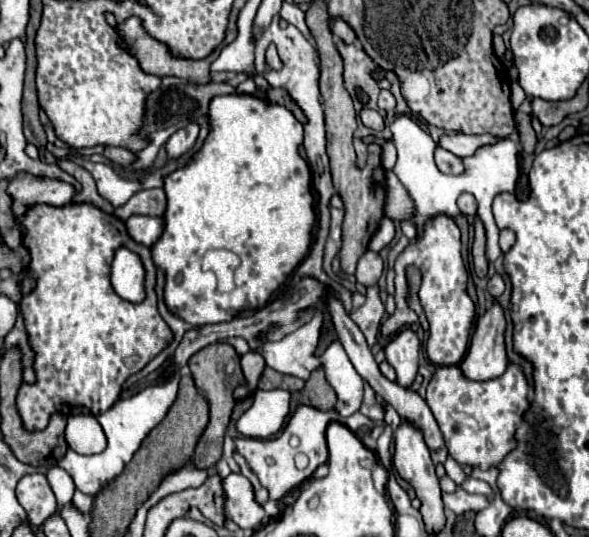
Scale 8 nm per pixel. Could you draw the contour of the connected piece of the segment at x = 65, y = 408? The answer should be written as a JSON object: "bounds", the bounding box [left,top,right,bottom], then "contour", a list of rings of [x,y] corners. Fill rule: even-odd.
{"bounds":[17,203,173,431],"contour":[[[69,203],[69,207],[33,207],[33,211],[29,211],[29,215],[21,219],[21,223],[27,227],[25,245],[31,251],[31,271],[37,275],[35,291],[29,297],[23,297],[19,303],[25,327],[31,337],[31,345],[37,353],[37,383],[21,385],[17,407],[25,427],[31,431],[39,431],[47,427],[49,415],[53,413],[61,413],[65,417],[77,413],[99,415],[113,407],[125,379],[141,371],[155,355],[159,355],[173,341],[173,331],[157,311],[157,269],[151,259],[151,249],[135,243],[121,219],[89,203]],[[119,247],[127,247],[143,259],[147,271],[147,299],[143,303],[129,303],[121,299],[111,287],[109,269]]]}

